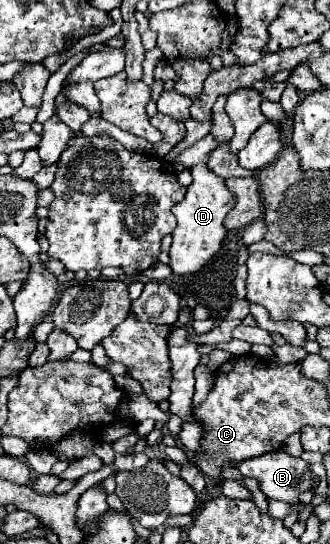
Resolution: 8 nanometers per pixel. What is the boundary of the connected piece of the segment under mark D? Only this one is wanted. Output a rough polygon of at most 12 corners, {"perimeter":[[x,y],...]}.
{"perimeter":[[204,160],[172,212],[170,268],[194,274],[218,252],[234,194]]}

